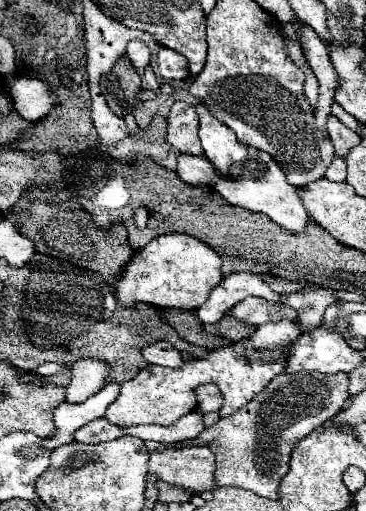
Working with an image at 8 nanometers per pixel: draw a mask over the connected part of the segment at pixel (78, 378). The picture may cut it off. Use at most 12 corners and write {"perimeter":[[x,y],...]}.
{"perimeter":[[102,360],[68,366],[72,380],[66,400],[82,404],[96,394],[108,376]]}

